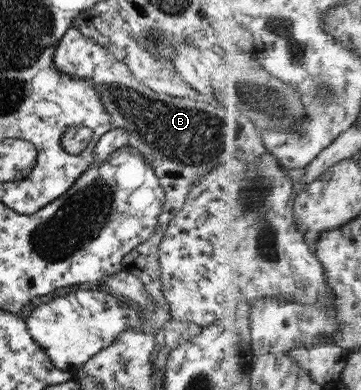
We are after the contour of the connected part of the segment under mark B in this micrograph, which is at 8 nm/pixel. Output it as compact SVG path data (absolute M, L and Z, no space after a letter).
M69 26L58 39L53 51L52 62L57 71L62 74L87 78L92 81L102 106L109 114L111 128L125 128L125 131L128 131L126 144L137 149L149 162L154 174L158 177L159 185L164 191L164 202L156 223L156 229L150 235L150 238L146 239L146 242L135 247L135 249L131 249L131 252L125 255L123 260L121 260L121 264L119 264L123 271L131 273L141 281L147 293L159 298L157 307L144 312L144 316L148 319L148 330L155 334L156 329L165 328L167 321L171 320L169 307L166 304L162 305L163 303L160 299L161 281L159 281L158 249L161 238L168 229L171 219L183 205L189 188L197 179L208 174L210 169L217 167L219 164L227 163L227 157L235 157L235 163L237 163L237 157L239 157L237 155L237 145L235 145L235 155L227 155L227 145L221 145L221 139L227 139L227 137L235 137L237 139L239 131L257 131L258 129L255 129L256 125L253 121L239 110L237 106L231 105L229 102L220 106L213 103L209 98L201 98L196 101L190 98L171 97L170 95L153 91L146 86L144 81L136 79L135 75L131 73L130 69L122 61L115 59L113 55L107 53L101 45L97 45L92 39L85 37L77 28Z

